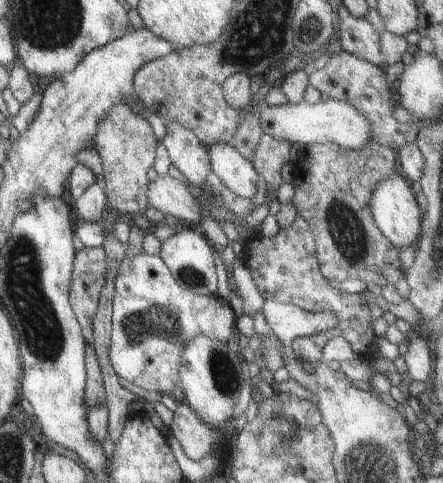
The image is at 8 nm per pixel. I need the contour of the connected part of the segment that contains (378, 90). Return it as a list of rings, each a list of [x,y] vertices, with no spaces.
[[[341,51],[331,57],[326,65],[314,71],[308,79],[309,86],[313,86],[320,93],[327,93],[334,100],[350,103],[371,125],[371,136],[384,146],[398,151],[408,141],[406,133],[402,133],[400,125],[393,117],[396,105],[390,103],[390,80],[384,67],[373,65],[364,59]]]

